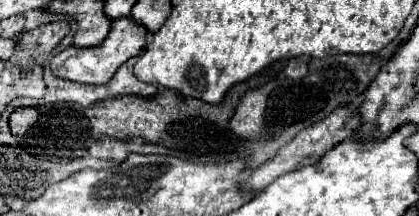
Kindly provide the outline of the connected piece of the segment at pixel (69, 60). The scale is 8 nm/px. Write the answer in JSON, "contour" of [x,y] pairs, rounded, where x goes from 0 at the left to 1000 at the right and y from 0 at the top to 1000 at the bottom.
{"contour":[[[284,79],[265,106],[265,144],[241,208],[227,208],[227,218],[169,208],[126,264],[122,319],[126,319],[126,347],[150,356],[150,366],[169,366],[184,384],[212,384],[212,394],[246,394],[274,347],[274,329],[303,273],[332,255],[337,227],[346,218],[346,199],[351,199],[351,134],[341,116],[332,116],[327,97],[313,97],[308,79]]]}

